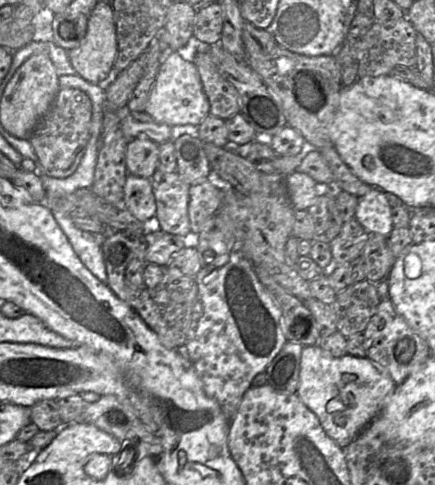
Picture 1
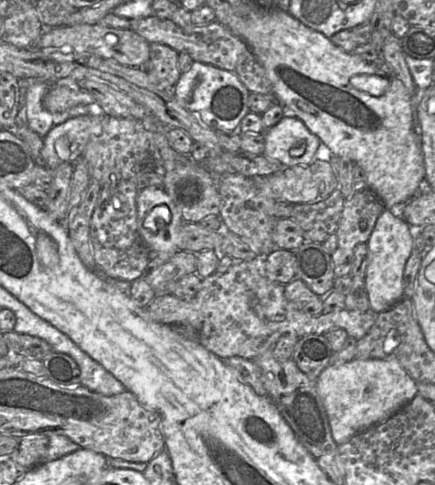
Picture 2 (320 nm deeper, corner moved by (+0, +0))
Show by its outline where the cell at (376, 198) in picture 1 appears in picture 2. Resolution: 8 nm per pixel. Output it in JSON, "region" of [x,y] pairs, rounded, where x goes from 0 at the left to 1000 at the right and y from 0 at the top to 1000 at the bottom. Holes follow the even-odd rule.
{"region":[[[883,431],[869,447],[844,497],[851,540],[841,555],[839,584],[853,643],[883,643],[929,612],[926,563],[949,518],[952,478],[954,472],[913,437]]]}

